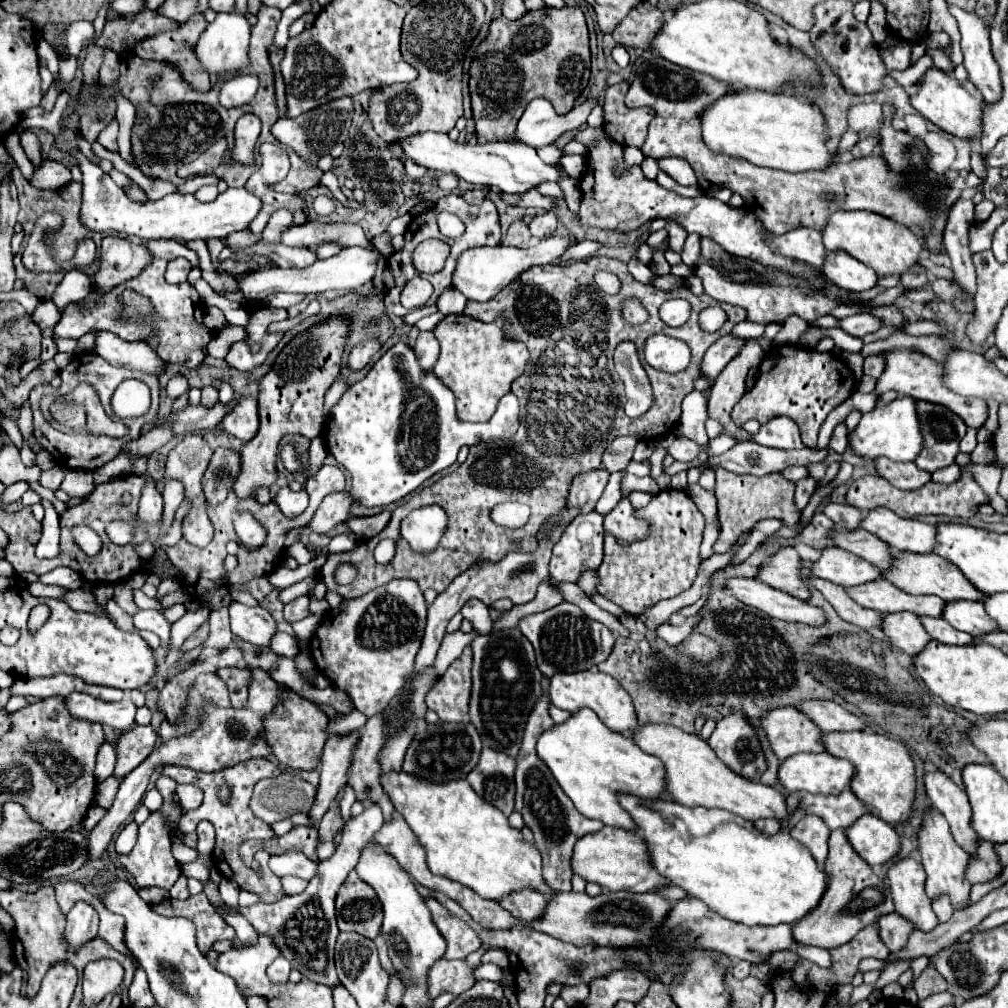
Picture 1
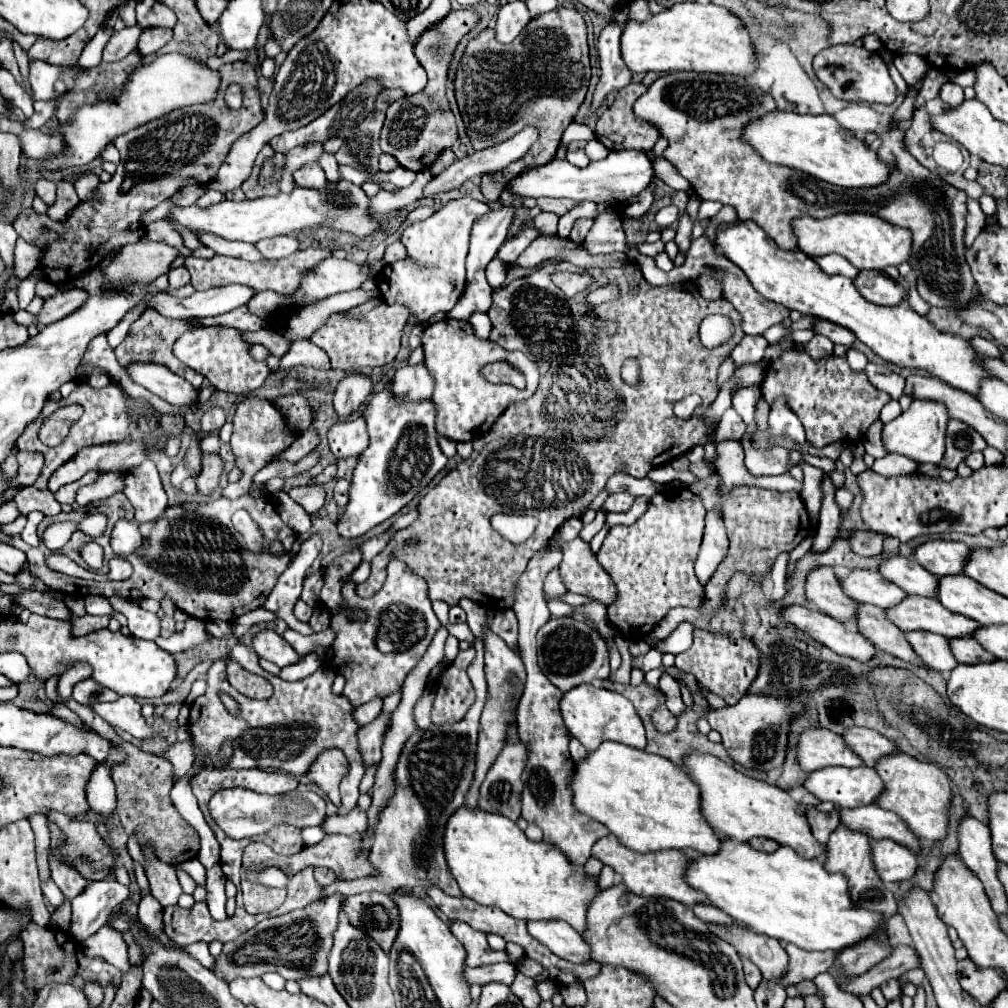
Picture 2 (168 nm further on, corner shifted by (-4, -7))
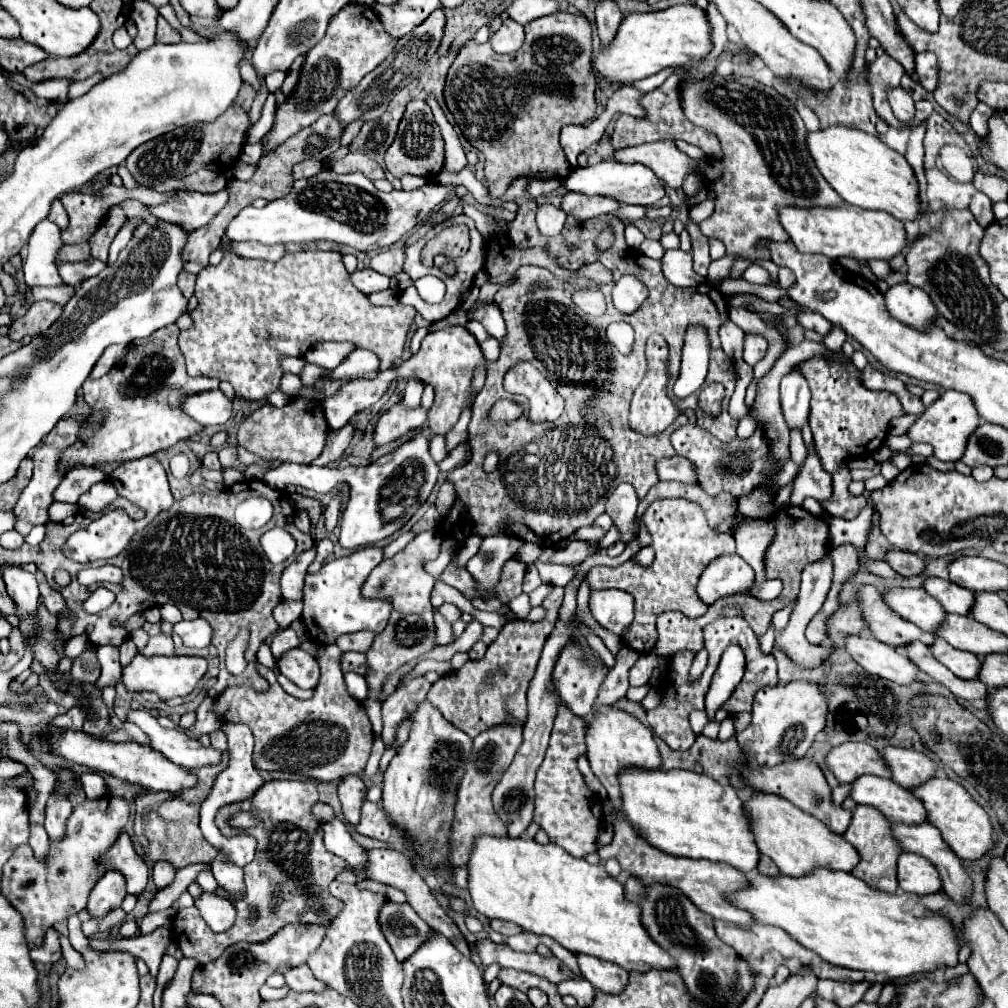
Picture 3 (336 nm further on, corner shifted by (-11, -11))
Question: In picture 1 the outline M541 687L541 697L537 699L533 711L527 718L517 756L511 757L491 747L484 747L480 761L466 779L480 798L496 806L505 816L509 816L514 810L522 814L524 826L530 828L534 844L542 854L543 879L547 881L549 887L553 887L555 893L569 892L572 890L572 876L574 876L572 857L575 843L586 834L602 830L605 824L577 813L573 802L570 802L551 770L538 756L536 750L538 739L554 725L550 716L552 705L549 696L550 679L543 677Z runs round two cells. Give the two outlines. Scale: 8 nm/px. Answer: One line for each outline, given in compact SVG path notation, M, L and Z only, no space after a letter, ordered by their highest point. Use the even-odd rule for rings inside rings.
M543 677L541 687L541 697L537 699L533 711L527 718L520 750L516 756L514 810L522 814L524 826L530 828L534 844L542 854L543 879L547 881L549 887L553 887L555 893L569 892L572 890L572 876L574 876L572 857L575 843L586 834L602 830L605 824L577 813L573 802L570 802L551 770L538 756L536 750L538 739L554 725L550 716L550 705L552 705L549 696L550 679Z
M484 747L480 761L466 779L480 798L496 806L505 816L509 816L515 805L515 769L516 757Z

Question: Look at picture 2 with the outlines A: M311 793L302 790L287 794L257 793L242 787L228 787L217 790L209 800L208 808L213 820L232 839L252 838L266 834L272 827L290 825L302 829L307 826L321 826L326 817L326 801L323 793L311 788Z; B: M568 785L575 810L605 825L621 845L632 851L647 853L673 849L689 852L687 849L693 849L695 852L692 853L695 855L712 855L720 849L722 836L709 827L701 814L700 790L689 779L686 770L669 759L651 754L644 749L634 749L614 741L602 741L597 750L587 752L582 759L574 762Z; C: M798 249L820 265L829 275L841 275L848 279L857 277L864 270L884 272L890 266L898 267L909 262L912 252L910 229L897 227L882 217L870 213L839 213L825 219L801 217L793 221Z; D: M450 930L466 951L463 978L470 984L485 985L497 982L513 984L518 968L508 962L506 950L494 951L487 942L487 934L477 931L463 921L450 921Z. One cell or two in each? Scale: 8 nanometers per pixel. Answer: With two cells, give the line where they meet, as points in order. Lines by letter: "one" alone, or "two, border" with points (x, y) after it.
A: one
B: one
C: two, border (812, 256), (827, 253), (840, 254), (861, 272)
D: two, border (507, 962), (499, 961), (479, 966), (464, 966)

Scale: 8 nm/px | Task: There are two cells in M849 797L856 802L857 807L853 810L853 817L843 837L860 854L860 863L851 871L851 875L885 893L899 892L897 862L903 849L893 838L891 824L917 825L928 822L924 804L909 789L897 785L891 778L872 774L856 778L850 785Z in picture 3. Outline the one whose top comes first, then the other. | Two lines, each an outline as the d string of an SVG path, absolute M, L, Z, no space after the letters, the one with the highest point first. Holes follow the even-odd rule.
M872 774L858 777L850 785L849 797L857 805L876 808L890 824L928 822L924 804L909 789L897 785L891 778Z
M857 805L856 809L853 810L853 817L843 837L860 854L860 863L851 871L851 875L855 875L874 889L885 891L885 893L893 894L900 891L897 880L897 862L899 855L903 853L903 849L893 838L893 829L886 817L881 816L876 808Z

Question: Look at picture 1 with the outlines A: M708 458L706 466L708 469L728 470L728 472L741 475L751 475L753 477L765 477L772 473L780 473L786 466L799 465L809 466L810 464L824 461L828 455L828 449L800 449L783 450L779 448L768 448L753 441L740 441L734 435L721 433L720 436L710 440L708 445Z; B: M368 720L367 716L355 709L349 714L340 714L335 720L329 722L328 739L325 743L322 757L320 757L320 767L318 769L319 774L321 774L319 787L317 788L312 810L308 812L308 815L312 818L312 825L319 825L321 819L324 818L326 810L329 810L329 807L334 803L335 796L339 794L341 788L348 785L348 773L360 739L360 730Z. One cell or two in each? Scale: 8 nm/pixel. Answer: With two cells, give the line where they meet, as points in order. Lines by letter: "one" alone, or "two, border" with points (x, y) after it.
A: two, border (739, 440), (722, 453), (708, 455)
B: two, border (359, 731), (334, 734), (328, 737)

